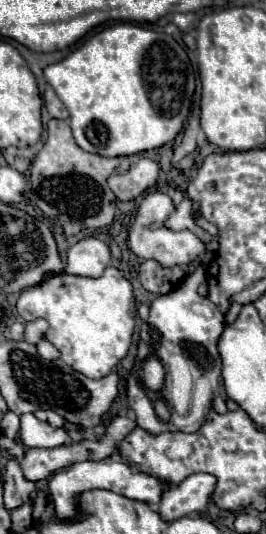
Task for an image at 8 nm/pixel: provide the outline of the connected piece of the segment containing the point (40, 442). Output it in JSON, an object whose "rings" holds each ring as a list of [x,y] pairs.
{"rings":[[[24,414],[20,420],[20,442],[28,448],[56,448],[70,442],[64,428],[52,428],[50,424],[40,422],[34,414]]]}

